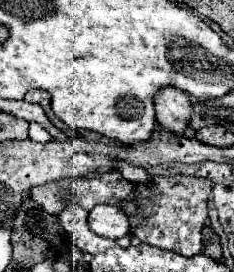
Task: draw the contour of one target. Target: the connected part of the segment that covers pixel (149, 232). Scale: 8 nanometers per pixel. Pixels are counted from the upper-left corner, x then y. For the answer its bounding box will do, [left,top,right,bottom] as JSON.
[30,172,212,256]

